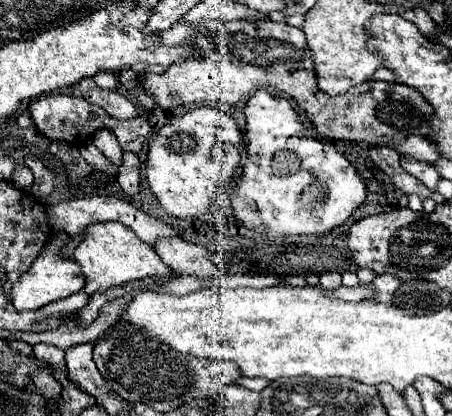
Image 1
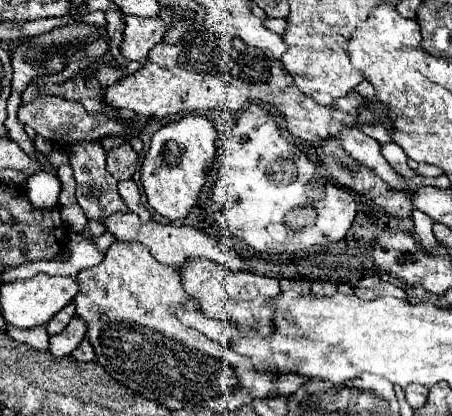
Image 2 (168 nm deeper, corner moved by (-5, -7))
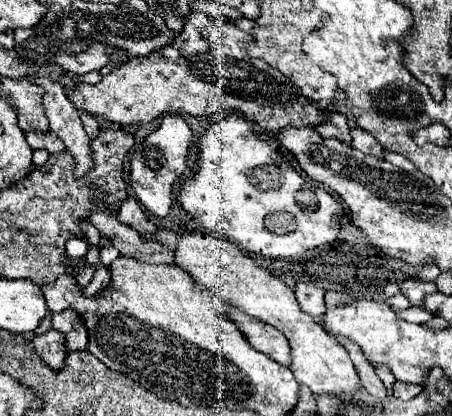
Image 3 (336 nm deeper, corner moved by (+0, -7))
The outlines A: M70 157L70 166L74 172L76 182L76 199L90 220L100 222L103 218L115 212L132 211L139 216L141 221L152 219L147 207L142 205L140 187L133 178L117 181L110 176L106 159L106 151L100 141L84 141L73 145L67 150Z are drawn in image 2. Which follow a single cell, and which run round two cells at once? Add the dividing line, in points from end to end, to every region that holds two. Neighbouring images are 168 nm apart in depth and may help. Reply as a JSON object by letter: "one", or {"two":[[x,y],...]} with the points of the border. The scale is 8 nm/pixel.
{"A":{"two":[[118,181],[118,194],[128,210]]}}

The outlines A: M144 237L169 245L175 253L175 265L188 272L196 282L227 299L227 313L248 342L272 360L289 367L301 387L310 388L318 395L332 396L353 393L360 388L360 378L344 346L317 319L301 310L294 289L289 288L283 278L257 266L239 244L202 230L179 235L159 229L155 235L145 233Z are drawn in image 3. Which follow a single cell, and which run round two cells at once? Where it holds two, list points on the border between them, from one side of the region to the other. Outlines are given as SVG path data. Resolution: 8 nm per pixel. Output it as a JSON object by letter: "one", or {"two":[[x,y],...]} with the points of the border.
{"A":{"two":[[228,304],[275,327],[288,342],[290,366]]}}

